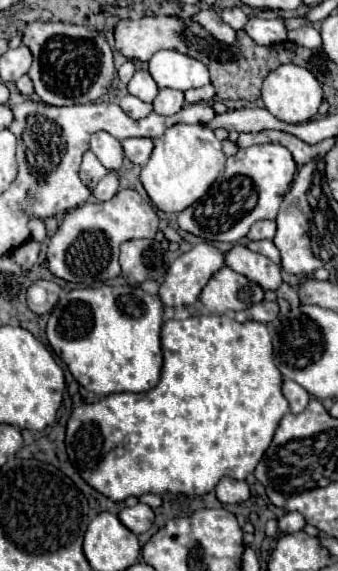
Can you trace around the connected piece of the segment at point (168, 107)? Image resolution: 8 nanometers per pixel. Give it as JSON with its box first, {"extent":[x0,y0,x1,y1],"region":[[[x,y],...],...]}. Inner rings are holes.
{"extent":[153,89,185,115],"region":[[[161,89],[159,95],[153,99],[153,111],[159,115],[173,115],[177,113],[185,103],[183,91],[177,89]]]}

